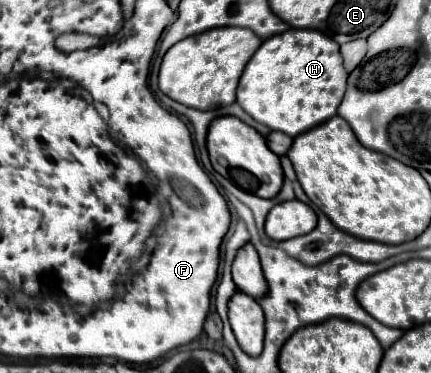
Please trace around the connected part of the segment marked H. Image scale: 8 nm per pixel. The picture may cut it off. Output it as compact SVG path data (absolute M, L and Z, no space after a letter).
M288 29L266 39L248 61L238 83L236 103L258 123L296 137L336 115L346 79L336 41L314 29Z

